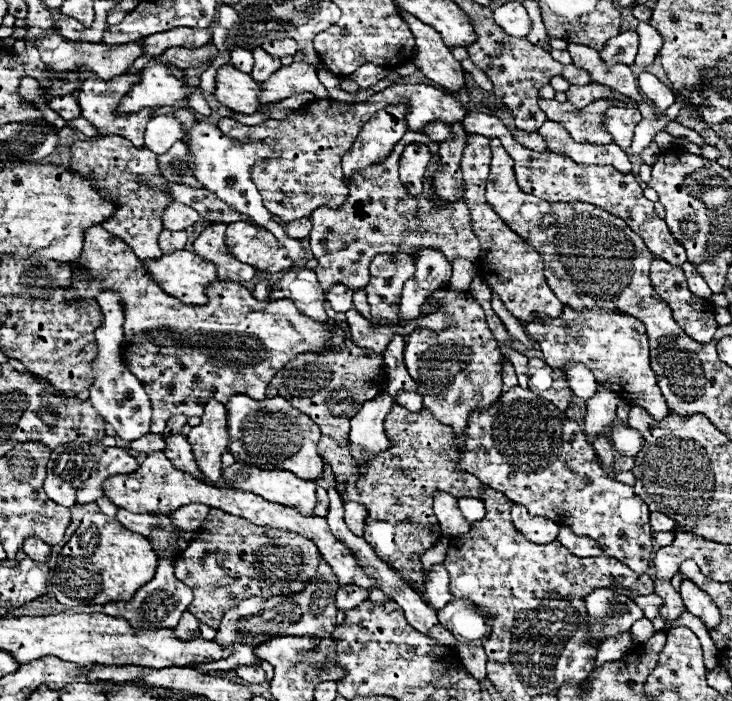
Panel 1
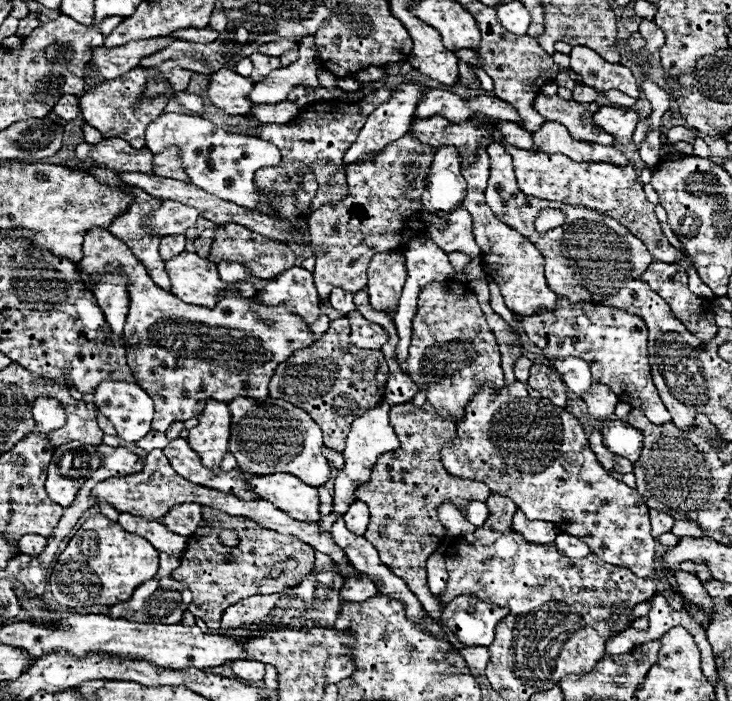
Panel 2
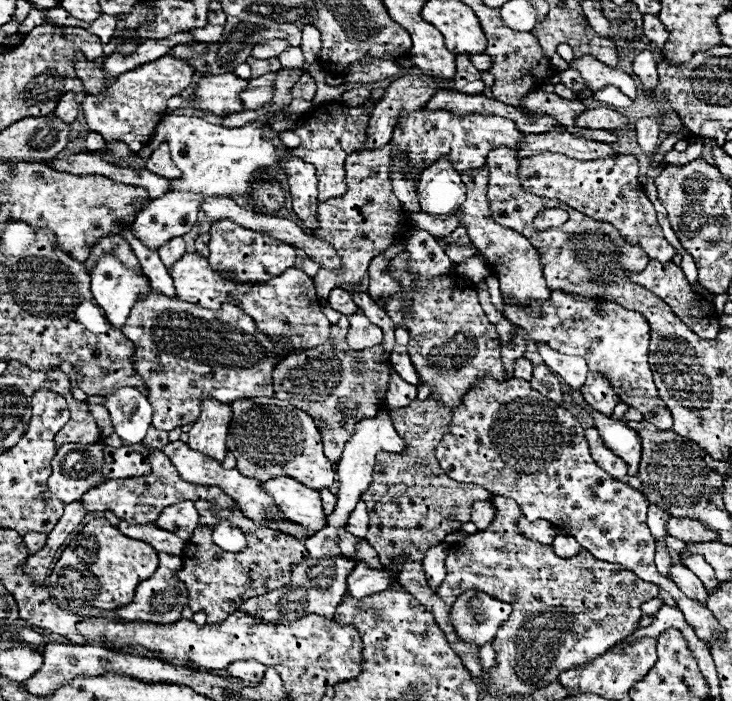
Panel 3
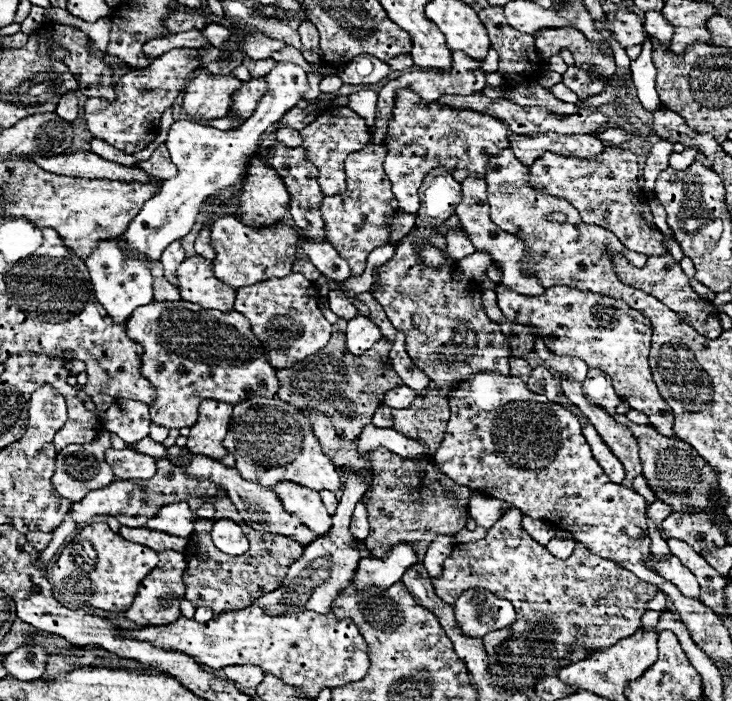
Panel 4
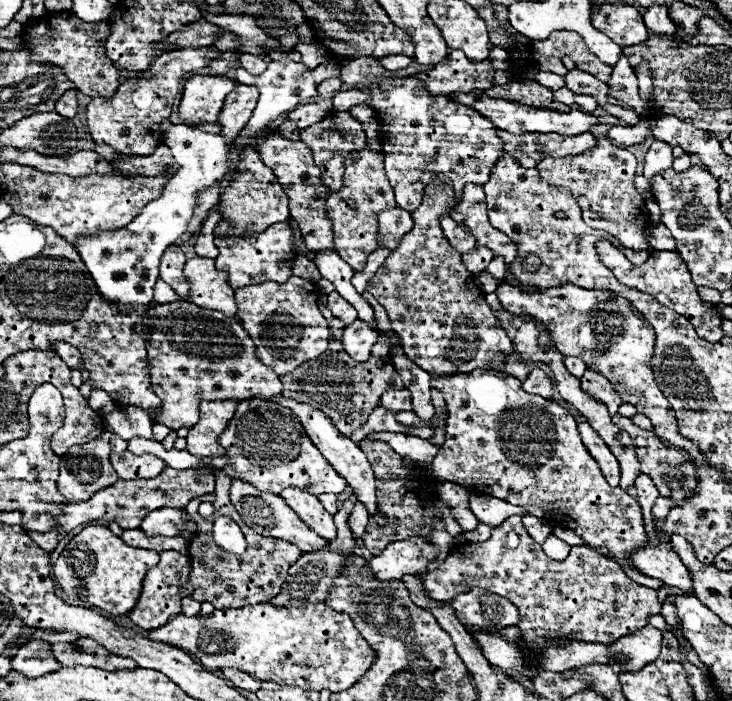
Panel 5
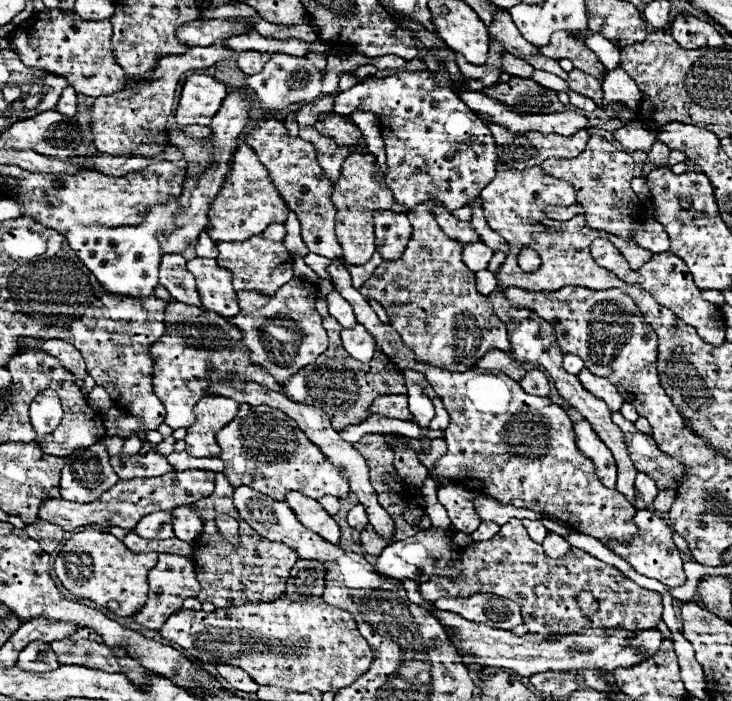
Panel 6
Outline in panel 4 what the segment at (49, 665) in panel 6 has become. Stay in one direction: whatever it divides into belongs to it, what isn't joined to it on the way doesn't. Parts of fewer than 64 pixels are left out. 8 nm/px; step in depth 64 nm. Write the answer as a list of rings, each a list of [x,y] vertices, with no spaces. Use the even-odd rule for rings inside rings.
[[[40,644],[20,646],[14,652],[6,654],[4,668],[8,670],[8,674],[12,674],[18,680],[36,680],[42,678],[46,672],[48,654],[50,650]]]

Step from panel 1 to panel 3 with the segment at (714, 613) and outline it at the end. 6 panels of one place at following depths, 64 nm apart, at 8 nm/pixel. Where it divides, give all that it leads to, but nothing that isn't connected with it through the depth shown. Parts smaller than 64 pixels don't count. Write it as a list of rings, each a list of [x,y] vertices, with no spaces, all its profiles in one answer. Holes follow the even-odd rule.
[[[674,560],[672,566],[670,566],[670,570],[668,570],[668,574],[670,574],[670,580],[672,580],[686,596],[690,596],[692,600],[698,600],[698,602],[706,604],[708,596],[706,596],[706,590],[704,590],[704,586],[702,586],[702,582],[700,582],[698,576],[692,574],[684,564],[680,564],[678,560]]]

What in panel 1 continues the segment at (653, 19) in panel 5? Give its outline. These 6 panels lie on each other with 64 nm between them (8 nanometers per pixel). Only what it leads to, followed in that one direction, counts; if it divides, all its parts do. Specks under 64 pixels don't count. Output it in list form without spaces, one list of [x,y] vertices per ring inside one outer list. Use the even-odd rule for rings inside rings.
[[[640,22],[638,28],[636,28],[636,32],[640,36],[640,50],[638,50],[638,56],[636,56],[636,62],[634,64],[646,68],[658,56],[660,48],[662,48],[662,36],[648,22]]]

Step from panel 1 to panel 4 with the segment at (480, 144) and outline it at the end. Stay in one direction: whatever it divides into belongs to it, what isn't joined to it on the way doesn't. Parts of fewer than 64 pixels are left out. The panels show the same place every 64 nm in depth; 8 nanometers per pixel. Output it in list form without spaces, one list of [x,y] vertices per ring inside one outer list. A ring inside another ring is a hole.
[[[466,178],[462,182],[462,202],[458,204],[458,212],[456,214],[458,214],[460,222],[462,222],[462,228],[470,236],[472,244],[476,248],[480,248],[480,250],[486,250],[492,256],[494,262],[502,264],[502,272],[504,272],[502,282],[500,282],[502,286],[512,288],[518,294],[526,294],[526,296],[540,296],[544,292],[544,288],[540,286],[536,276],[526,276],[522,272],[522,258],[526,258],[524,256],[526,246],[522,244],[522,240],[516,238],[514,234],[508,234],[508,232],[504,232],[504,230],[500,230],[498,226],[492,224],[492,220],[490,220],[490,206],[486,202],[486,182],[484,180]]]

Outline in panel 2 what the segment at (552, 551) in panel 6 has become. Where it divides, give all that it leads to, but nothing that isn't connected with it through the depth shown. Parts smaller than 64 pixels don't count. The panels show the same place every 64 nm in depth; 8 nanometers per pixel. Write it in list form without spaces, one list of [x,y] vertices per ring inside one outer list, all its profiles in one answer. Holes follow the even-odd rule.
[[[560,534],[560,536],[554,540],[554,544],[556,544],[556,548],[558,548],[560,552],[564,552],[566,556],[584,558],[584,556],[590,554],[590,548],[588,548],[584,542],[576,540],[576,536],[570,536],[570,534]]]

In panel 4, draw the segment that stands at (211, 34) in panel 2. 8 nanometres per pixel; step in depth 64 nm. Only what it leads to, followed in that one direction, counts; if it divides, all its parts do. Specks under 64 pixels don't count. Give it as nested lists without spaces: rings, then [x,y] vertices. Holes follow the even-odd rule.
[[[208,24],[204,30],[202,30],[202,34],[210,40],[210,44],[214,44],[214,46],[222,46],[222,44],[226,44],[226,40],[230,40],[230,30],[228,28],[224,28],[224,26],[220,26],[220,24]]]

